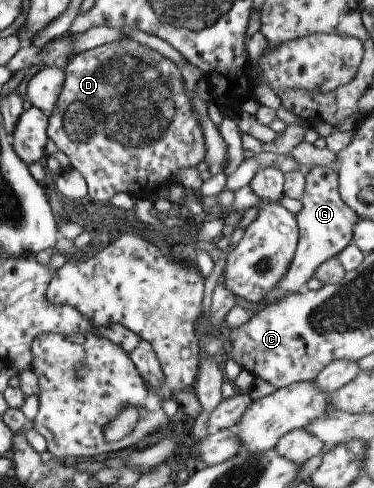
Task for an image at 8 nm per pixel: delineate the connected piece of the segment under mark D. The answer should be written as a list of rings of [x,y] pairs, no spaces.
[[[130,38],[85,50],[69,61],[47,132],[57,148],[67,154],[71,167],[85,178],[88,196],[97,204],[109,205],[119,192],[152,199],[159,188],[176,180],[179,170],[203,161],[206,152],[204,132],[191,112],[181,70],[169,58]]]

